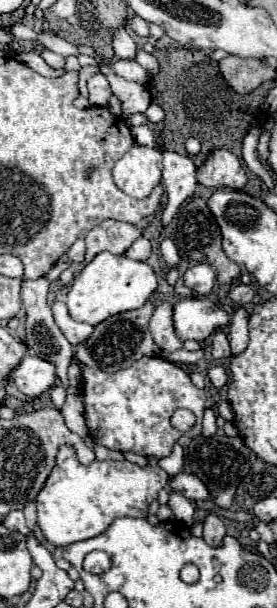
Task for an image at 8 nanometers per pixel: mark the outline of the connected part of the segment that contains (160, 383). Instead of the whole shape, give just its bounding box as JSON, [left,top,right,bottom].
[84,358,206,458]

